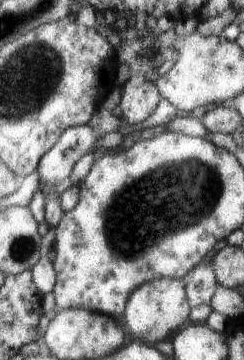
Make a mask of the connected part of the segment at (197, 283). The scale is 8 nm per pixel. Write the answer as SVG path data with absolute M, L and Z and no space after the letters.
M218 251L213 255L206 255L202 262L200 262L184 279L186 299L188 299L190 308L200 307L200 305L209 305L211 302L216 287L219 284L214 269L214 257L216 253L218 253Z

